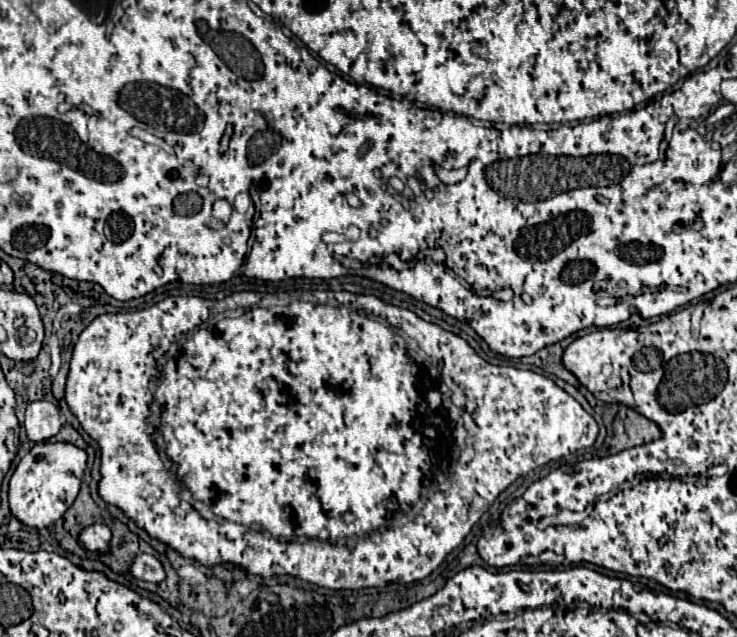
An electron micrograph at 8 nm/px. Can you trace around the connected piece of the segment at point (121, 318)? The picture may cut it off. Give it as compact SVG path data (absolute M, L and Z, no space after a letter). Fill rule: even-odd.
M316 290L316 291L314 291L314 292L313 292L313 293L314 293L314 296L315 296L315 297L316 297L316 299L317 299L317 301L318 301L318 302L319 302L319 303L321 303L321 304L318 304L318 302L302 302L302 300L300 300L300 302L292 302L292 304L288 304L288 306L276 306L276 308L258 308L258 306L257 306L257 302L260 302L260 301L261 301L261 300L262 300L262 298L263 298L263 296L264 296L264 294L262 294L262 293L260 293L260 296L257 296L257 292L253 292L253 291L242 291L242 292L233 292L233 293L232 293L232 294L230 294L230 295L229 295L229 296L227 296L227 297L225 297L225 298L224 298L224 299L223 299L223 300L220 300L220 301L217 301L217 300L208 300L208 299L204 299L204 298L201 298L201 297L196 297L196 296L168 296L168 297L166 297L166 298L164 298L164 300L162 300L162 302L158 302L158 304L154 304L154 306L150 306L150 307L148 307L148 308L144 308L144 309L141 309L141 310L132 310L132 311L120 311L120 312L118 312L118 313L115 313L115 314L112 314L112 313L106 313L106 314L100 314L100 316L96 316L96 318L94 318L94 320L92 320L92 322L90 322L90 324L88 324L88 326L86 326L86 328L84 328L84 330L82 330L82 334L80 334L80 336L78 336L78 342L76 342L76 344L74 344L74 350L72 350L72 360L70 360L70 372L68 372L68 380L66 380L66 396L64 396L64 400L66 400L66 404L68 404L68 408L70 408L70 410L72 410L72 414L74 414L74 416L76 416L76 418L78 418L78 422L80 422L80 426L82 426L82 430L84 430L84 432L86 432L86 434L88 434L88 436L90 436L90 438L92 438L92 440L96 440L96 442L98 442L98 446L100 446L100 452L102 452L102 454L100 454L100 476L102 476L102 478L100 478L100 482L98 482L98 494L100 494L100 498L102 498L102 500L104 500L104 502L108 502L108 504L112 504L112 506L118 506L118 508L120 508L120 510L122 510L122 512L124 512L124 514L126 514L126 516L128 516L128 518L130 518L130 520L134 520L134 522L136 522L136 526L138 526L138 528L142 528L142 530L146 530L146 532L148 532L148 534L150 534L150 536L152 536L152 538L156 538L156 540L160 540L160 542L164 542L164 544L168 544L168 546L170 546L170 548L172 548L172 550L176 550L176 552L178 552L178 554L180 554L180 556L184 556L184 558L190 558L190 560L196 560L196 562L200 562L200 564L202 564L202 566L220 566L220 564L234 564L234 566L238 566L238 568L242 568L242 570L246 570L246 572L248 572L248 574L256 574L256 576L262 576L262 578L272 578L272 576L284 576L284 574L288 574L288 576L294 576L294 578L300 578L300 580L304 580L304 582L310 582L310 584L316 584L316 586L322 586L322 588L330 588L330 590L360 590L360 588L370 588L370 586L386 586L386 584L390 584L390 582L398 582L398 584L408 584L408 582L416 582L416 580L422 580L422 578L426 578L426 576L428 576L428 574L430 574L430 572L434 572L434 570L436 570L436 568L438 568L438 566L440 566L440 564L442 564L442 562L444 562L444 558L446 558L446 556L448 556L448 554L450 554L450 552L452 552L452 550L454 550L454 548L456 548L456 546L460 546L460 544L462 544L462 540L464 540L464 538L466 538L466 536L468 536L468 532L470 532L470 530L472 530L472 526L474 526L474 524L476 524L476 522L478 522L478 520L480 520L480 518L482 518L482 514L484 514L484 512L486 512L486 510L488 510L488 508L490 508L490 506L492 506L492 504L494 504L494 500L496 500L496 498L498 498L498 496L500 496L500 492L504 492L504 490L506 490L506 488L508 488L508 486L510 486L510 484L512 484L512 482L514 482L514 480L516 480L516 478L520 478L520 477L522 477L522 476L525 476L525 475L527 475L527 474L528 474L528 473L529 473L529 472L531 472L531 471L532 471L532 470L534 470L534 468L538 468L538 466L543 466L543 465L545 465L545 464L547 464L547 463L548 463L548 462L550 462L550 461L552 461L552 460L553 460L553 461L556 461L556 460L559 460L559 459L560 459L560 458L562 458L562 457L564 457L564 456L566 456L566 455L568 455L568 454L572 454L572 452L576 452L576 450L580 450L580 448L588 448L588 446L592 446L592 444L594 444L594 440L596 440L596 436L598 436L598 424L596 424L596 420L594 420L594 418L592 418L592 416L590 416L590 414L588 414L588 412L586 412L586 410L584 410L584 408L582 408L582 406L580 406L580 404L578 404L578 402L576 402L576 400L574 400L574 398L572 398L572 396L570 396L570 394L568 394L568 392L564 392L564 390L562 390L562 388L560 388L560 386L556 386L556 382L554 382L554 380L552 380L552 378L548 378L548 376L544 376L544 374L536 374L536 372L532 372L532 370L526 370L526 369L520 369L520 368L517 368L517 367L514 367L514 366L501 366L501 365L500 365L500 366L494 366L494 364L490 364L490 362L486 362L486 360L482 360L482 358L480 358L480 356L478 356L478 354L476 354L476 350L474 350L474 348L472 348L472 346L470 346L470 344L468 344L468 342L466 342L466 340L464 340L464 338L460 338L460 336L456 336L456 334L452 334L452 332L446 332L446 330L443 330L443 329L442 329L442 328L440 328L440 326L438 326L438 325L436 325L436 324L434 324L434 323L430 323L430 322L426 322L426 321L425 321L425 320L423 320L423 319L421 319L421 318L420 318L420 317L418 317L418 316L416 316L416 314L414 314L414 312L410 312L410 310L404 310L404 308L398 308L398 306L390 306L390 304L386 304L386 302L384 302L384 300L380 300L380 298L376 298L376 296L372 296L372 294L354 294L354 293L350 293L350 292L347 292L347 291L339 291L339 292L333 292L333 291L325 291L325 290ZM329 299L336 299L336 300L338 300L338 302L340 302L340 304L344 304L344 306L330 306L330 304L325 304L325 303L326 303L326 302L327 302L327 301L328 301L328 300L329 300ZM239 308L242 308L242 309L246 309L246 308L247 308L247 309L248 309L248 308L250 308L250 310L246 310L246 312L244 312L244 314L242 314L242 316L236 316L236 318L230 318L230 316L228 316L228 318L224 318L224 320L222 320L222 316L224 316L224 314L220 314L220 312L228 312L228 311L231 311L231 310L237 310L237 309L239 309ZM394 326L396 326L396 328L398 328L398 329L400 329L400 330L401 330L401 331L402 331L402 332L403 332L403 333L404 333L404 334L405 334L405 335L406 335L406 336L409 336L409 337L415 337L415 339L416 339L416 341L417 341L417 343L418 343L418 345L419 345L419 346L420 346L420 348L421 348L421 349L422 349L422 350L423 350L423 351L425 351L425 352L426 352L426 354L428 354L428 355L429 355L429 356L430 356L430 358L432 358L432 362L430 362L430 358L424 358L424 352L422 352L422 354L420 354L420 350L416 350L416 356L414 356L414 348L410 348L410 344L408 344L408 342L406 342L406 340L404 340L404 336L402 336L402 334L400 334L400 332L398 332L398 330L396 330L396 328L394 328ZM190 330L192 330L192 336L190 336L190 338L186 338L186 340L184 340L184 342L182 342L182 346L180 346L180 352L178 352L178 356L176 356L176 358L168 358L168 360L166 360L166 362L164 362L164 364L162 364L162 368L160 368L160 378L158 378L158 386L156 386L156 392L154 392L154 400L152 400L152 392L150 392L150 390L148 390L148 382L150 382L150 380L154 380L154 378L156 378L156 376L158 376L158 370L156 370L156 360L158 360L158 358L160 358L160 356L162 356L162 354L164 354L164 352L166 352L166 350L168 350L168 348L170 348L170 344L172 344L172 342L174 342L174 340L176 340L176 338L180 338L180 336L182 336L182 334L186 334L186 332L190 332ZM442 372L444 372L444 375L448 375L448 376L450 376L450 377L451 377L451 378L452 378L452 380L453 380L453 381L454 381L454 382L455 382L455 383L456 383L456 384L458 384L458 386L460 386L460 388L462 388L462 395L458 395L458 394L460 394L460 391L459 391L459 390L458 390L458 389L457 389L457 390L453 390L453 393L454 393L454 395L453 395L453 396L454 396L454 402L455 402L455 404L456 404L456 405L457 405L457 406L460 406L460 407L461 407L461 406L464 406L464 404L465 404L465 402L466 402L466 398L468 398L468 408L466 408L466 410L468 410L468 412L470 412L470 414L472 414L472 418L474 418L474 422L476 422L476 424L478 424L478 432L476 432L476 436L474 436L474 438L466 438L466 442L468 442L468 444L466 444L466 446L462 446L462 448L460 448L460 446L456 446L456 422L454 422L454 420L456 420L456 412L458 412L458 408L456 408L456 406L454 406L454 404L452 404L452 396L450 396L450 402L446 402L446 400L444 400L444 398L446 398L446 396L448 396L448 392L446 392L446 384L444 384L444 386L442 386L442 380L440 380L440 378L444 378L444 376L442 376ZM150 402L152 402L152 410L154 410L154 414L156 414L156 416L158 416L158 418L160 418L160 426L158 426L158 430L160 430L160 434L162 434L162 438L164 438L164 448L162 448L162 450L164 450L164 454L166 454L166 456L168 456L168 458L170 458L170 460L172 460L172 462L174 462L174 464L172 464L172 466L170 466L170 470L172 470L172 472L174 472L174 474L176 474L176 476L174 476L174 474L172 474L172 472L170 472L170 470L166 470L166 468L164 468L164 466L162 466L162 458L160 458L160 454L158 454L158 448L156 448L156 446L154 446L154 440L152 440L152 436L150 436L150 434L152 434L152 428L148 428L148 424L146 424L146 418L148 418L148 416L150 416ZM180 482L182 482L182 486L184 486L184 488L188 488L188 490L190 490L190 494L192 494L192 498L194 498L194 500L200 500L200 502L204 502L204 504L208 504L208 502L210 502L210 510L212 510L212 512L214 512L214 514L216 514L216 516L218 516L218 518L222 518L222 520L228 520L228 522L206 522L206 520L204 520L204 518L202 518L202 516L200 516L200 514L198 514L198 512L196 512L196 510L194 510L194 508L192 508L192 506L190 506L190 504L188 504L188 502L184 502L184 500L182 500L182 498L180 498L180 496L178 496L178 494L180 494L180 492L182 492L182 488L180 488Z

